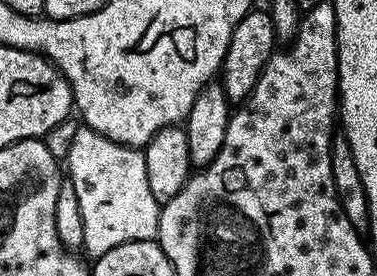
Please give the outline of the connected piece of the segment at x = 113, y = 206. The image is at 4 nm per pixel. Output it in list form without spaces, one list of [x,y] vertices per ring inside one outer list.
[[[79,126],[72,134],[71,145],[67,148],[65,172],[73,190],[77,190],[77,202],[81,206],[81,222],[85,222],[82,251],[88,252],[91,258],[109,254],[113,246],[121,246],[125,242],[155,240],[158,237],[161,205],[157,202],[157,198],[153,198],[153,190],[149,190],[149,174],[145,174],[145,158],[140,149],[118,144],[97,134],[92,128]]]

